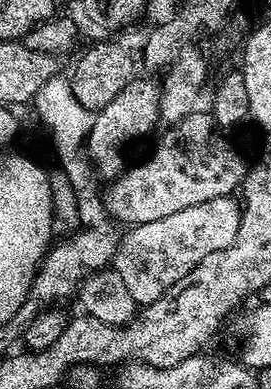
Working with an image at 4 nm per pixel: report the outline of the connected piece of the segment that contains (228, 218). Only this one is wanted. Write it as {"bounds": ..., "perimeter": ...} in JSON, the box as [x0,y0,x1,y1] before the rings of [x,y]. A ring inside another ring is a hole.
{"bounds":[113,195,241,304],"perimeter":[[[222,195],[213,201],[201,201],[201,205],[181,209],[181,213],[169,213],[169,217],[161,217],[161,221],[136,223],[122,232],[114,255],[113,270],[119,274],[121,281],[125,281],[125,289],[133,293],[136,304],[157,301],[157,297],[177,285],[185,273],[209,257],[209,253],[225,249],[225,245],[237,237],[241,207],[233,200],[231,195]]]}

